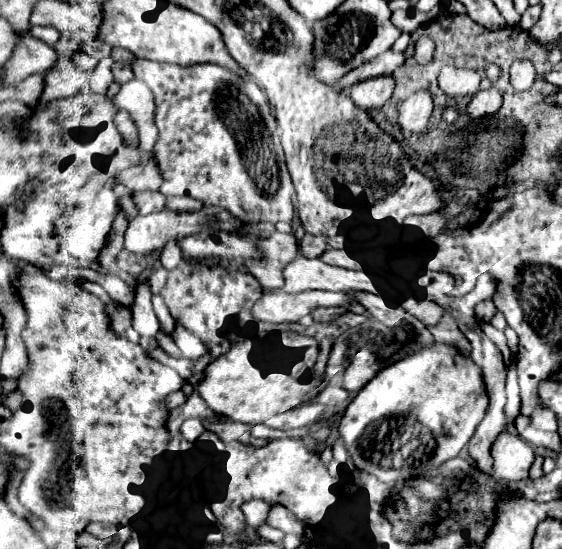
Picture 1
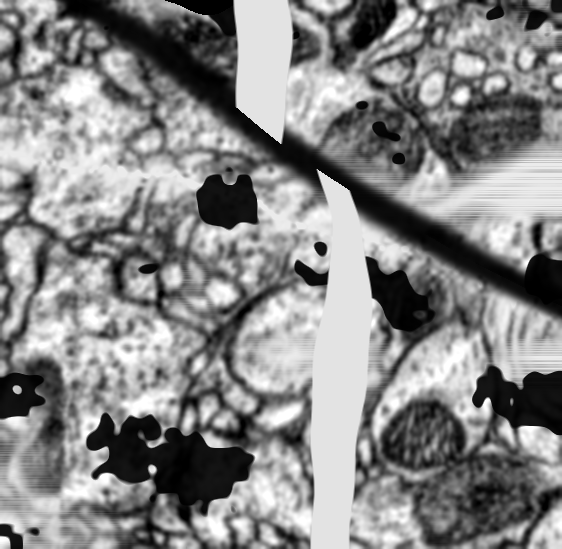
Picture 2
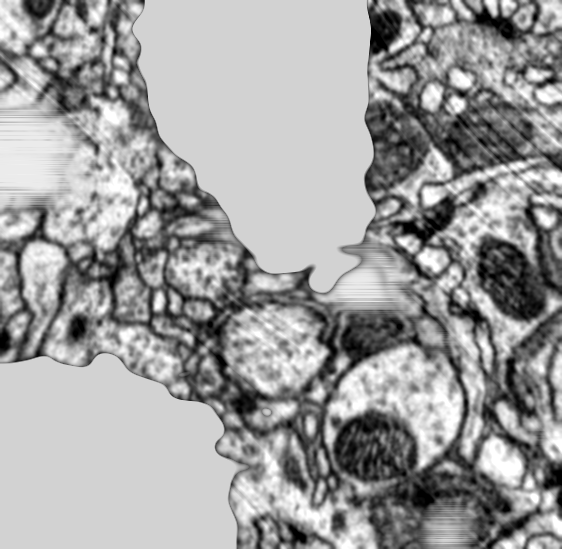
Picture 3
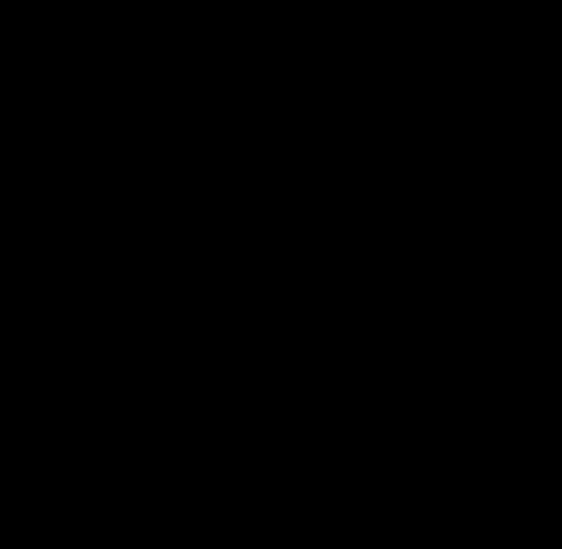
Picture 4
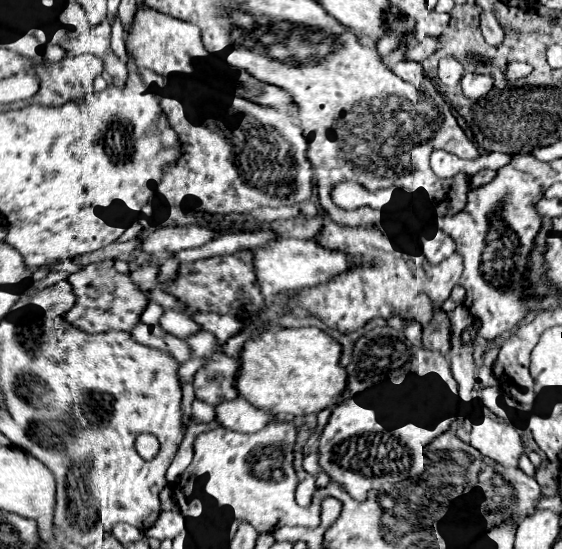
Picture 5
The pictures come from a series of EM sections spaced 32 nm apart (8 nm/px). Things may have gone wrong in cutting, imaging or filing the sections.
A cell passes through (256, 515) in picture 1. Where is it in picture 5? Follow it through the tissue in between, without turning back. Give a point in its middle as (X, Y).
(242, 545)

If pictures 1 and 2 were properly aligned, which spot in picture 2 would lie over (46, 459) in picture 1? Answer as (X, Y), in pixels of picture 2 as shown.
(35, 434)

